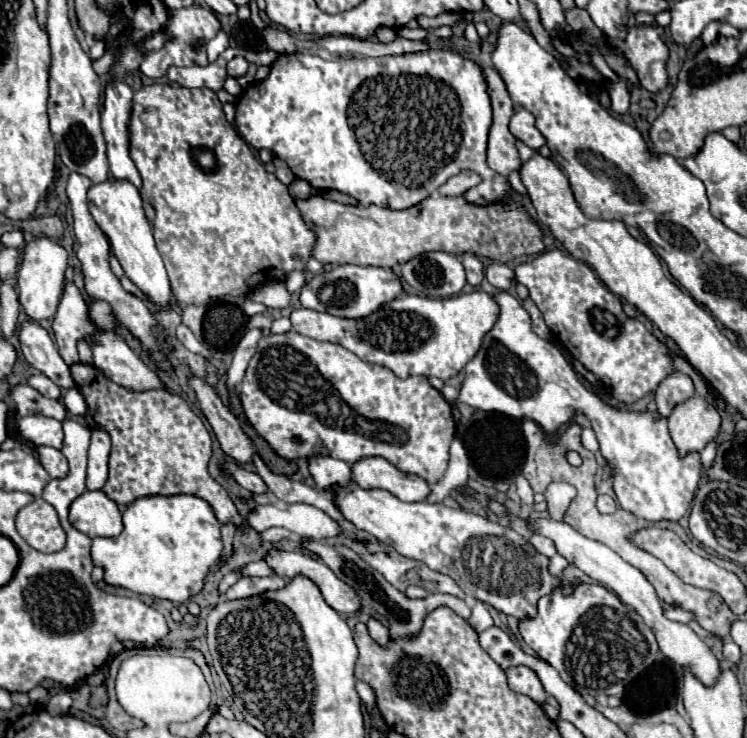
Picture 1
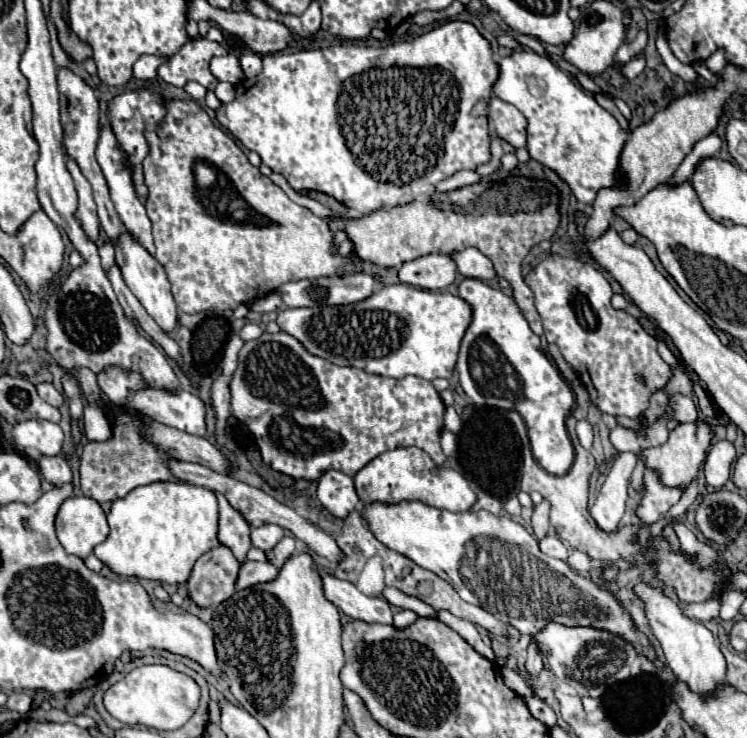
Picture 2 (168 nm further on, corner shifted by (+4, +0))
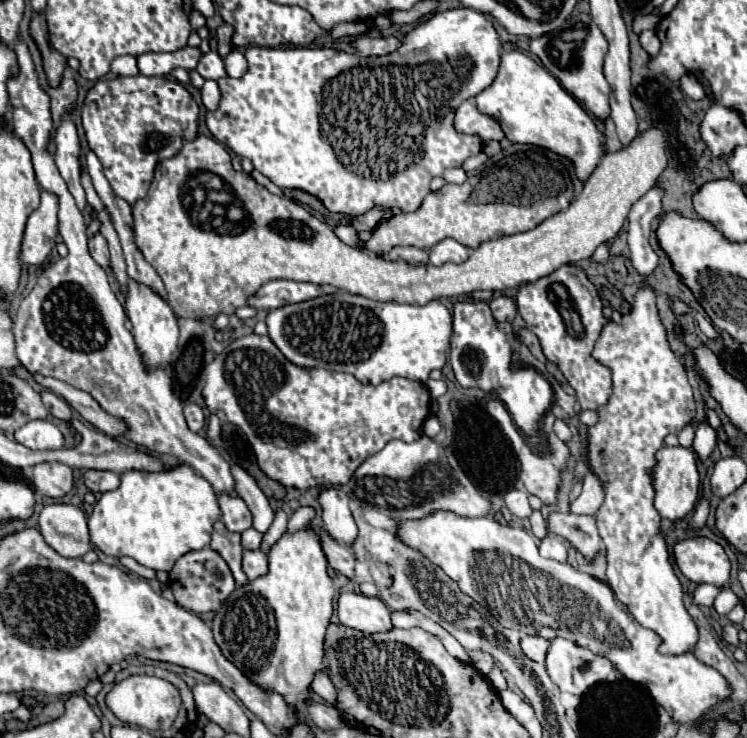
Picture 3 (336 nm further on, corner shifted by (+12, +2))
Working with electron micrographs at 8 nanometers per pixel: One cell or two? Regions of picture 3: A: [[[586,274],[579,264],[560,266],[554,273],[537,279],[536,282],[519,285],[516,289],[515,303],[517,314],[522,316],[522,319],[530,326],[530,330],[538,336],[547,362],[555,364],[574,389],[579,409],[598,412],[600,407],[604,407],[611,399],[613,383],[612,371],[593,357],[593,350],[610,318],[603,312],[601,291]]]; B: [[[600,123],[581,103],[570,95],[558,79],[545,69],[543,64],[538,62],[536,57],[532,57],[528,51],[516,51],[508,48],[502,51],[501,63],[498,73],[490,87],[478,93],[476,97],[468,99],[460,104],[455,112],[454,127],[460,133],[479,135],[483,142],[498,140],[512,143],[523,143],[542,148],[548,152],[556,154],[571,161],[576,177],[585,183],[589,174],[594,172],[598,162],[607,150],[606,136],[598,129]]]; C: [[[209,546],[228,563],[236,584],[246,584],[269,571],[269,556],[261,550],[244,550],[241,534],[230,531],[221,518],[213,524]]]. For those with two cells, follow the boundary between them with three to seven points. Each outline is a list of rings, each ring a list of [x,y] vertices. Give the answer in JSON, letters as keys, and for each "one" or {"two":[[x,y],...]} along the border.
{"A":"one","B":{"two":[[473,98],[476,106],[499,124],[506,140]]},"C":{"two":[[245,550],[242,553],[241,568],[249,580]]}}

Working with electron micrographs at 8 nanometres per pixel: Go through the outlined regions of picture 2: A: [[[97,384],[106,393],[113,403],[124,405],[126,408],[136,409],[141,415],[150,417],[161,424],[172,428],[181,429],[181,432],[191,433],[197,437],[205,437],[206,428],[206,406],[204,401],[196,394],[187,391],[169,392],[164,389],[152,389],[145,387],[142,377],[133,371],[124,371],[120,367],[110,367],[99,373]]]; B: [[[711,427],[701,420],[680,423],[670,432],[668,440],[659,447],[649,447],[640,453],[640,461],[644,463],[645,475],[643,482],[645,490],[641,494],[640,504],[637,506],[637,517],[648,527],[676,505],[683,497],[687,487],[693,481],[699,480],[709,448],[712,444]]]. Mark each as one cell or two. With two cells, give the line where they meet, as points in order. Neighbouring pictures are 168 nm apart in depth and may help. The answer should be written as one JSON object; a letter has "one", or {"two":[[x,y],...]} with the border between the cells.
{"A":"one","B":{"two":[[646,468],[650,468],[662,484],[668,487],[675,487],[683,493]]}}

